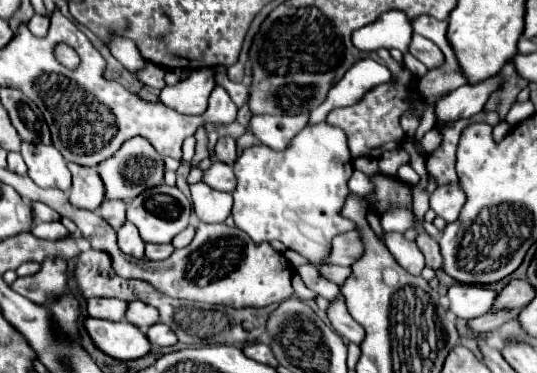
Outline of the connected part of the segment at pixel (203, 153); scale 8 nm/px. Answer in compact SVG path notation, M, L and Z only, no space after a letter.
M201 127L201 129L197 129L197 133L195 133L195 139L197 139L197 153L195 153L195 157L193 157L193 167L197 165L197 161L201 161L201 159L205 159L205 157L209 157L209 151L207 151L207 135L205 135L205 129Z

